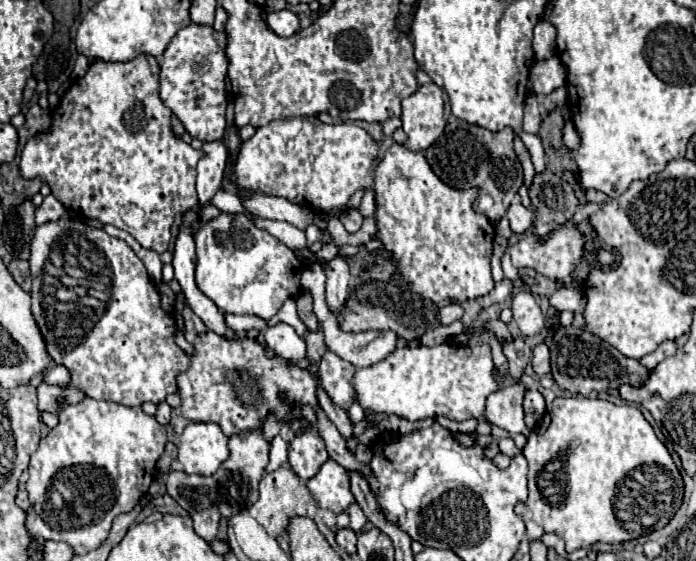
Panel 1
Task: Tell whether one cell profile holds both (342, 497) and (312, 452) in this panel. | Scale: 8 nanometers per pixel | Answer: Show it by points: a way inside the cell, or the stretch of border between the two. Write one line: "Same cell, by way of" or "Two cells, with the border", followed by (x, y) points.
Two cells, with the border (307, 483), (310, 478), (318, 474), (320, 468), (330, 459)

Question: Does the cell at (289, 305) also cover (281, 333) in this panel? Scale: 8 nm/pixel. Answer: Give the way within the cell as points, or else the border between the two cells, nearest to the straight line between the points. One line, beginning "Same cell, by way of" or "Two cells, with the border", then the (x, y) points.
Two cells, with the border (267, 327), (276, 326), (276, 324), (281, 323), (288, 324), (288, 326), (292, 326), (292, 328), (294, 328), (294, 330), (301, 337), (303, 337)

